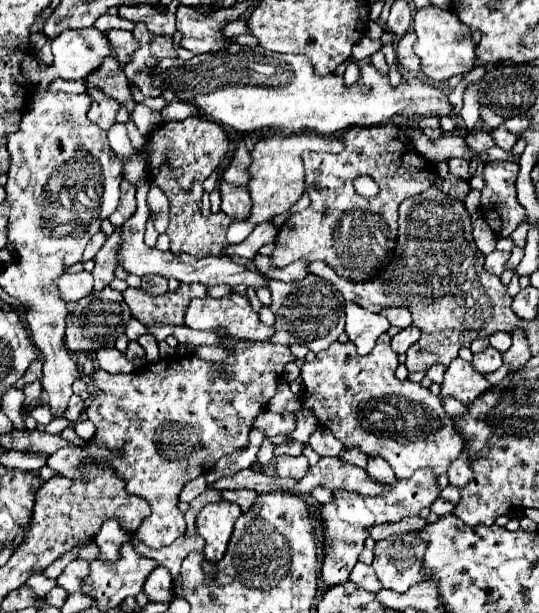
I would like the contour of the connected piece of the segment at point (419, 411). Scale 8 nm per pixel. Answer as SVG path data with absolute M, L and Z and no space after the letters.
M381 334L373 352L367 356L359 356L353 342L333 342L327 350L319 352L313 362L301 366L301 378L307 382L301 400L307 408L313 408L315 416L321 414L323 420L327 420L325 426L343 442L345 448L359 448L369 456L385 458L397 478L409 478L417 468L431 468L437 476L447 474L449 464L453 464L463 450L463 440L455 432L451 418L445 414L441 398L433 396L421 384L397 380L397 364L397 352L391 348L389 334Z

